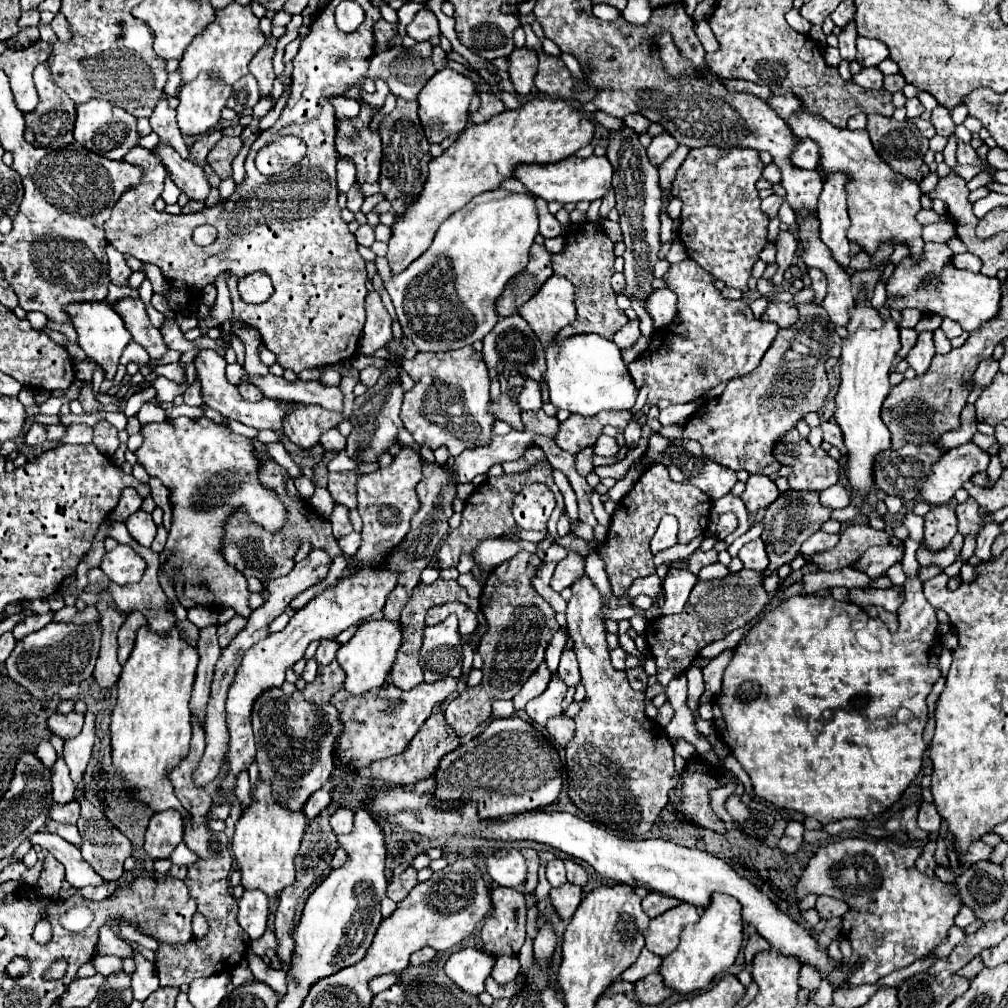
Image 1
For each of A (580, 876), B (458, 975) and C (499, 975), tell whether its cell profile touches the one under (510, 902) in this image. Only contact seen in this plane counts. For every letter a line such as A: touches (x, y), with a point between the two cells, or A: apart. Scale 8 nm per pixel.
A: apart
B: touches (488, 952)
C: touches (507, 955)

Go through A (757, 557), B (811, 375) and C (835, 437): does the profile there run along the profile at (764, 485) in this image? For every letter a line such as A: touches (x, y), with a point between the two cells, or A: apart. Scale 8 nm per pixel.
A: apart
B: touches (759, 474)
C: apart

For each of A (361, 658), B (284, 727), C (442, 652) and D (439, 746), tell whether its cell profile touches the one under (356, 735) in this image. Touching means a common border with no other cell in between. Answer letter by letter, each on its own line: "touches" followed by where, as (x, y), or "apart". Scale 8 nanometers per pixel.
A: touches (361, 693)
B: touches (338, 722)
C: touches (441, 679)
D: touches (410, 741)

